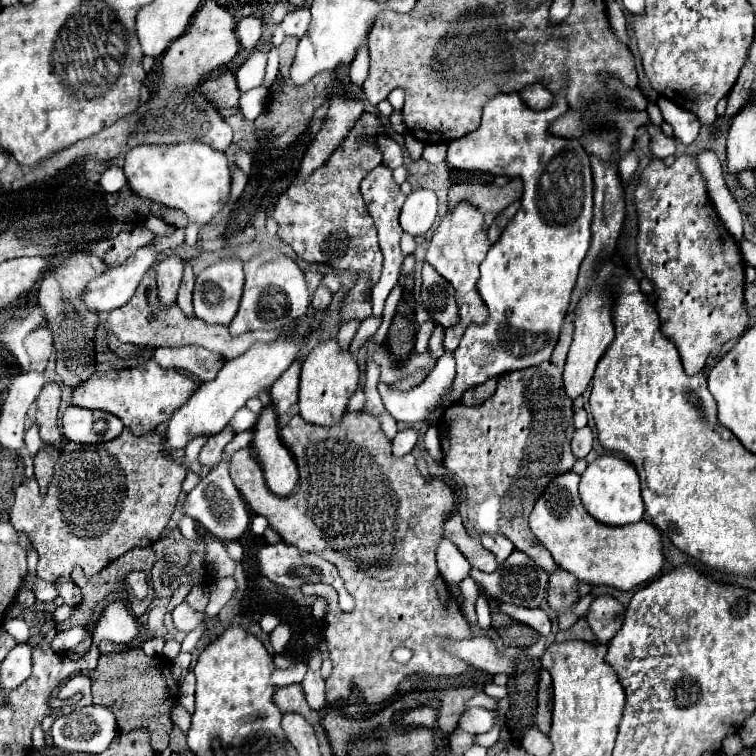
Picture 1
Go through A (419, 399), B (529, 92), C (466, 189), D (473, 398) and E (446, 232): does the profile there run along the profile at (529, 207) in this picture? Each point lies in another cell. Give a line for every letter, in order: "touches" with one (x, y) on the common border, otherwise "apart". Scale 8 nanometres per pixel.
A: touches (455, 378)
B: touches (532, 108)
C: touches (522, 183)
D: touches (475, 385)
E: touches (480, 297)

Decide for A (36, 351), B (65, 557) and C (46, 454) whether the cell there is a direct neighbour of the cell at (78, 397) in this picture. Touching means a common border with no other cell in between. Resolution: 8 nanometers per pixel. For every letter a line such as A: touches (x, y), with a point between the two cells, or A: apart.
A: apart
B: touches (136, 434)
C: apart

